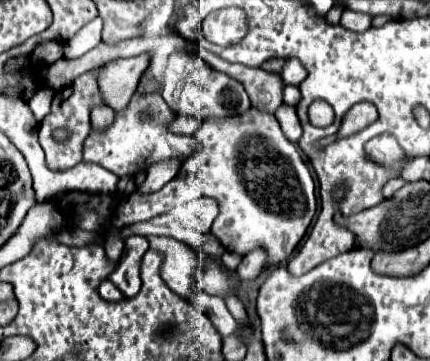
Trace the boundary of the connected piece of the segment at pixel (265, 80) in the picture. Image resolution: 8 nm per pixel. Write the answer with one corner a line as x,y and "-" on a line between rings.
205,51
203,59
213,67
223,73
227,73
233,79
243,81
245,91
249,93
251,105
259,111
265,113
275,113
275,109
283,103
283,79
281,75
267,73
263,69
249,69
243,65
233,65
223,61
221,57
215,57
213,53

